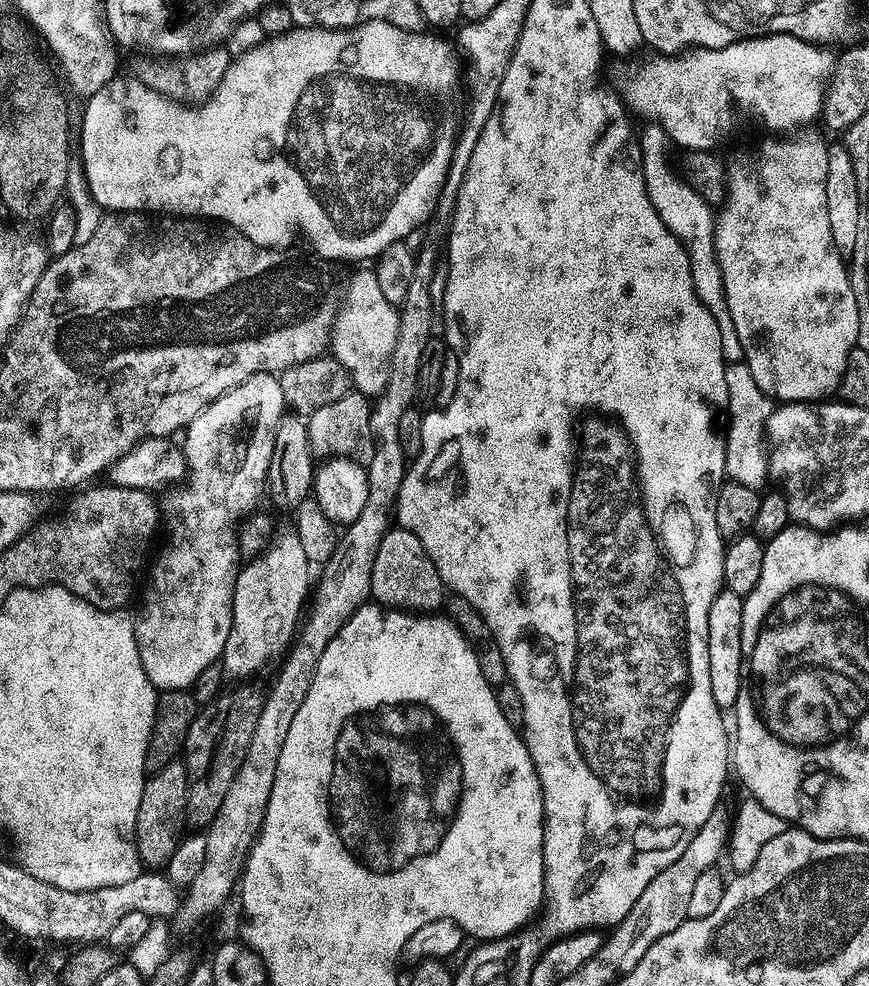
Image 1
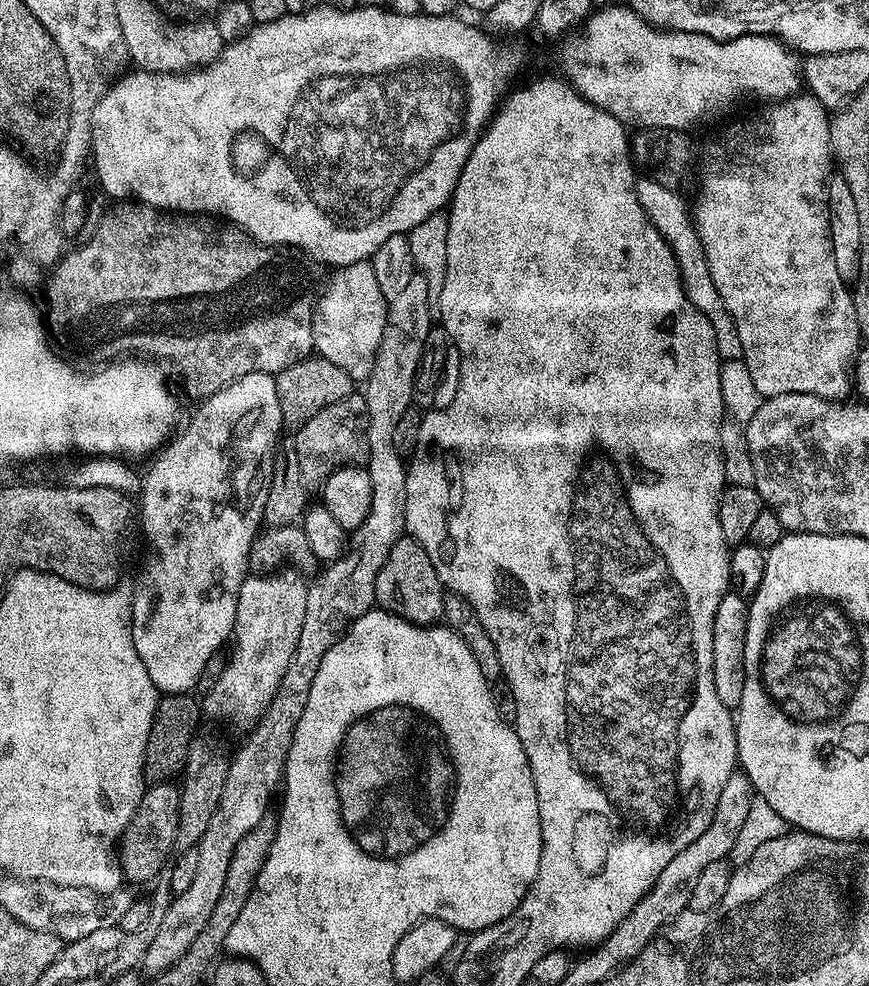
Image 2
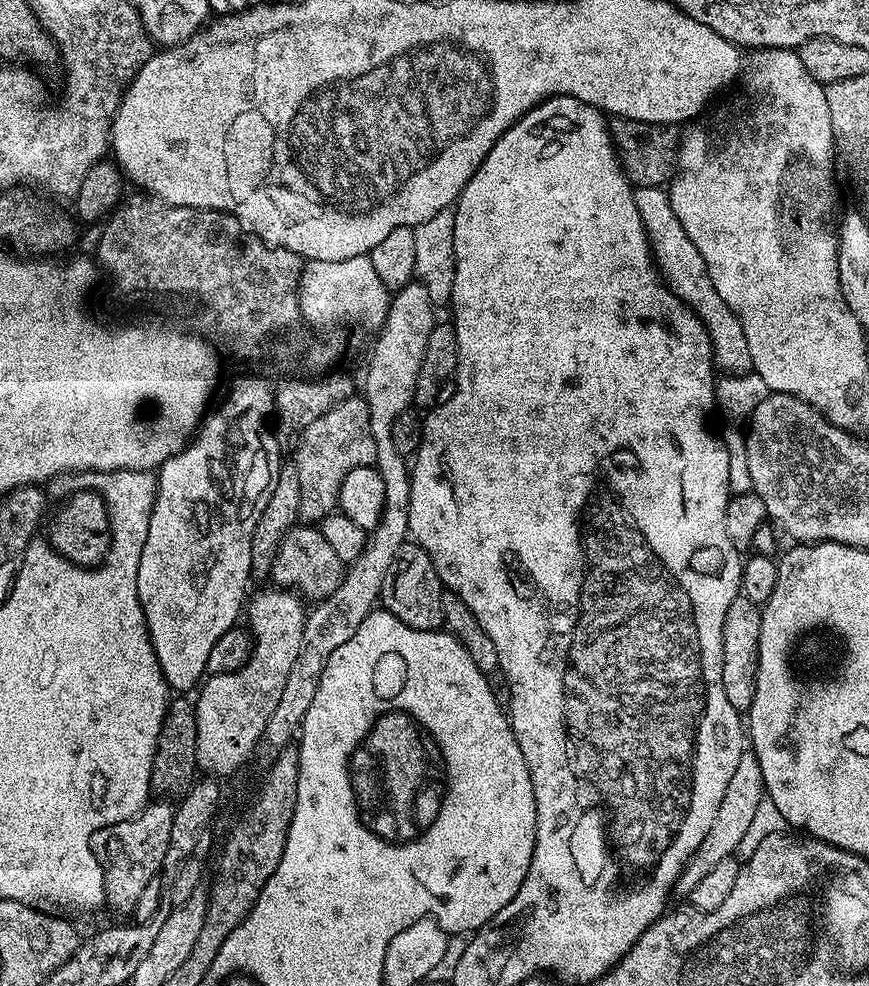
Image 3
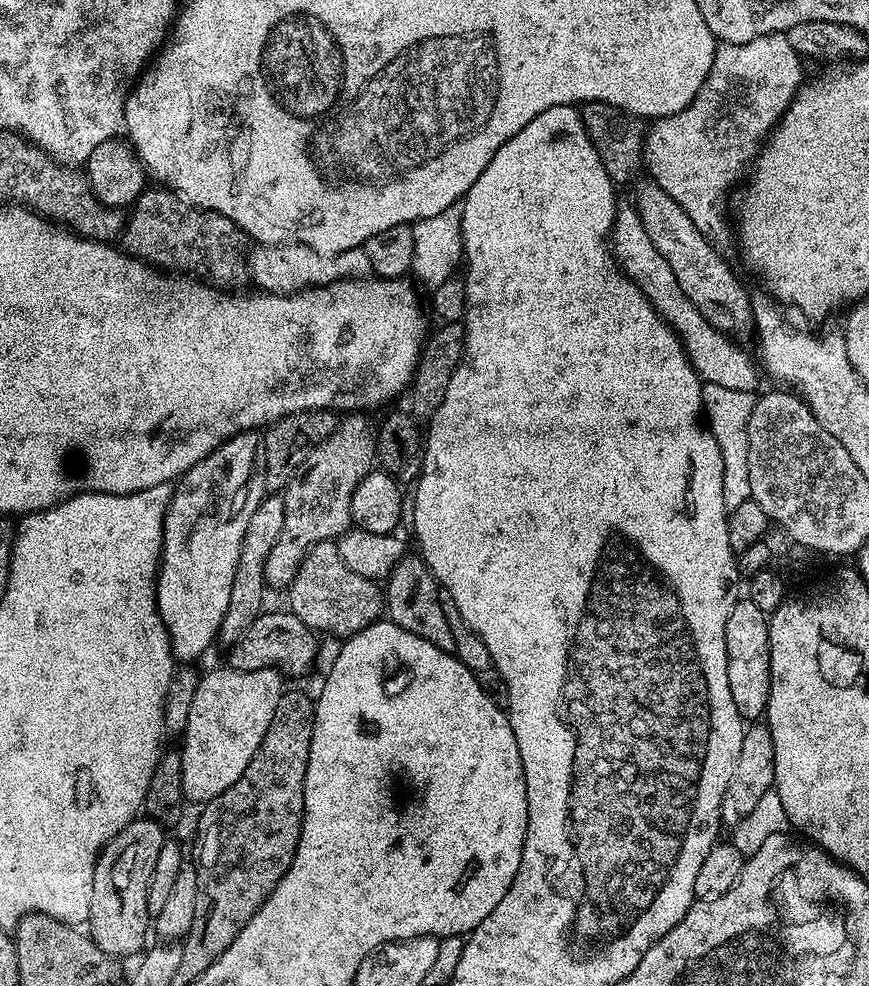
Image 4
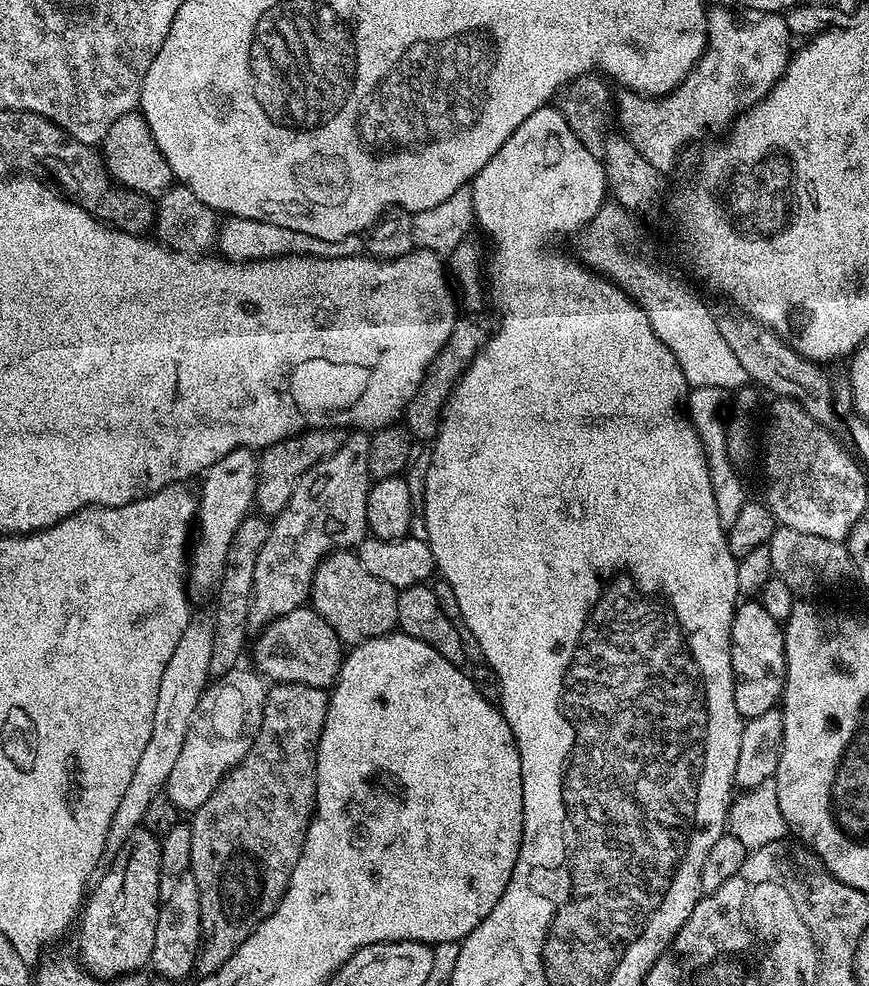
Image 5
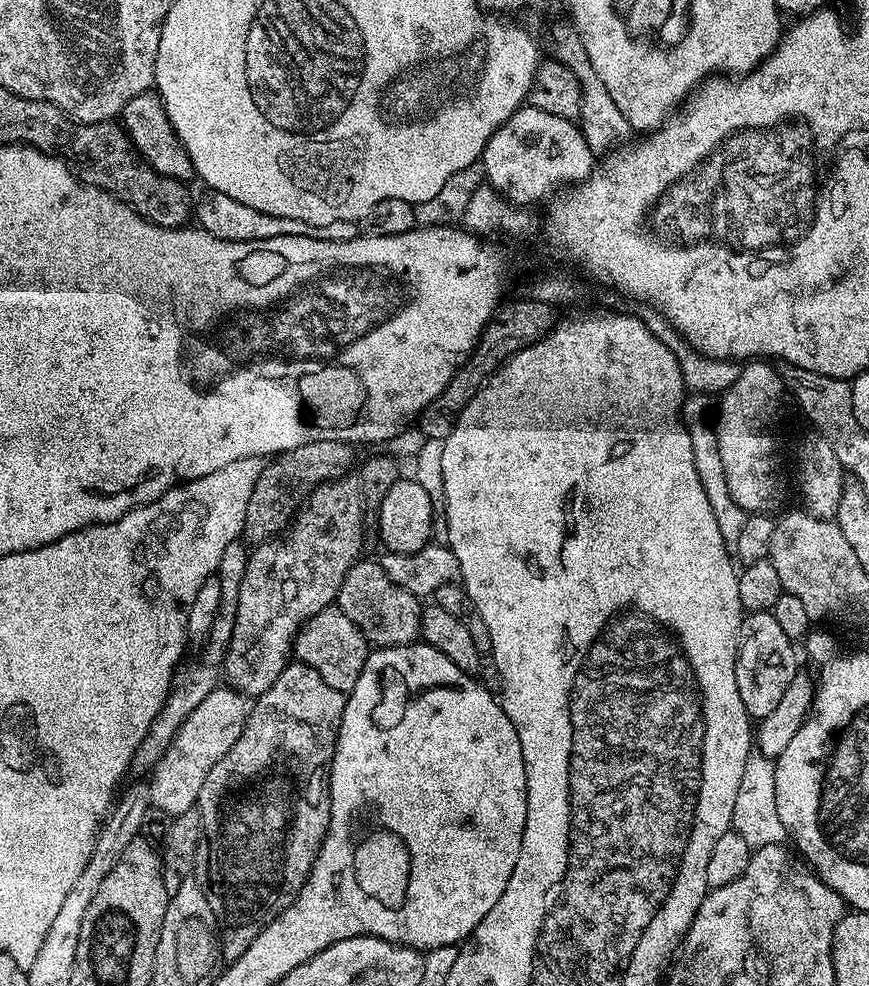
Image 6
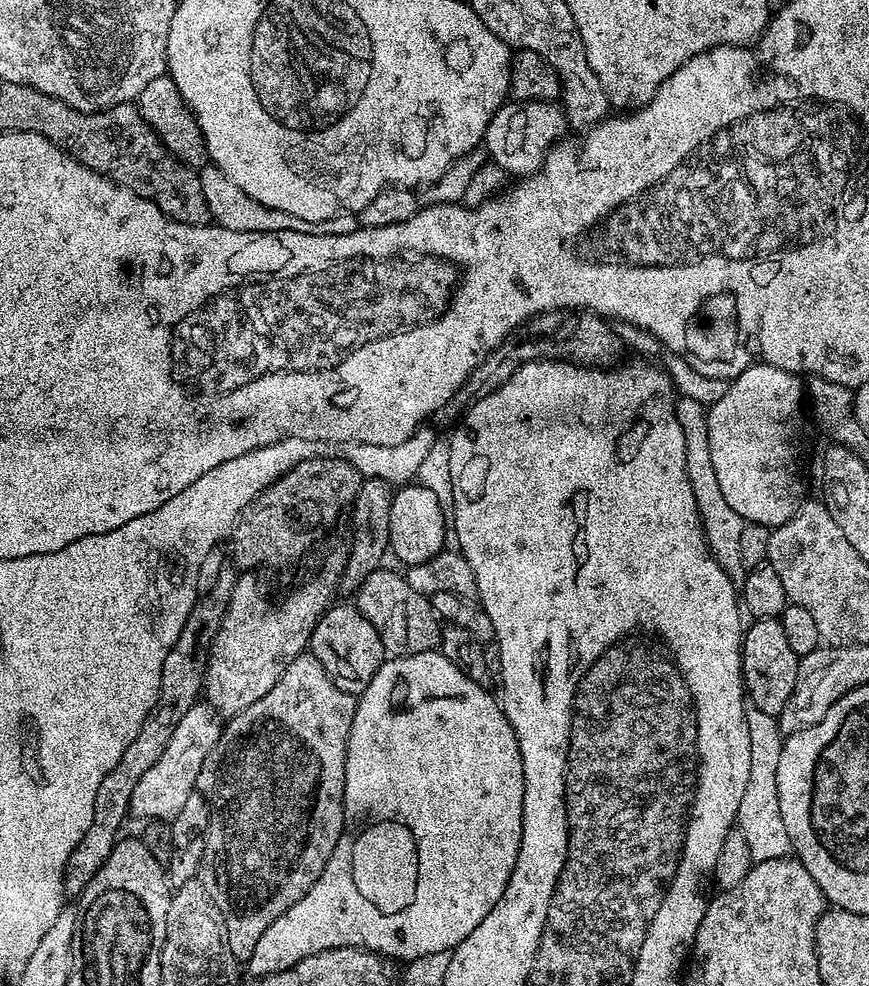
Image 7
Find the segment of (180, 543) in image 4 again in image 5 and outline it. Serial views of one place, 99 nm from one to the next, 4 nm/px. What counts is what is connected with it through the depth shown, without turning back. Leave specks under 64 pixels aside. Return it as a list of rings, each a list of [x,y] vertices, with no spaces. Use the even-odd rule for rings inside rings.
[[[250,448],[234,449],[226,454],[226,458],[214,462],[214,466],[203,473],[204,485],[198,488],[200,537],[197,540],[195,537],[194,547],[190,552],[190,584],[193,589],[201,588],[202,591],[211,593],[219,585],[234,534],[244,517],[249,515],[256,499],[256,477],[259,474],[257,453]]]

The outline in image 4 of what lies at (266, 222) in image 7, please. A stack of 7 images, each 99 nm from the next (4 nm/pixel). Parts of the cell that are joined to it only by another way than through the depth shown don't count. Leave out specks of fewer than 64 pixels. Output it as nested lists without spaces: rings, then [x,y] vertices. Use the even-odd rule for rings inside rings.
[[[257,243],[256,249],[246,256],[246,272],[257,280],[264,290],[295,292],[309,286],[333,284],[336,280],[364,278],[372,272],[370,258],[366,258],[363,247],[351,248],[342,254],[323,256],[305,244],[264,244]]]

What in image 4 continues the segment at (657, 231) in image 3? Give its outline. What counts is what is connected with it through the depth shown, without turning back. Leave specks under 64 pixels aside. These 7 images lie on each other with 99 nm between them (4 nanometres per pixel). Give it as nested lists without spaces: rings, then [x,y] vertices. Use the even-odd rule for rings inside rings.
[[[621,203],[617,207],[612,223],[610,248],[620,271],[640,287],[642,294],[656,308],[657,314],[676,333],[684,346],[684,352],[688,355],[688,361],[694,366],[704,384],[727,386],[730,390],[743,392],[757,391],[756,383],[759,382],[760,376],[756,373],[755,364],[740,349],[743,347],[737,341],[725,332],[719,332],[698,310],[698,306],[694,306],[694,302],[690,302],[690,298],[682,294],[682,286],[678,286],[674,270],[670,270],[666,258],[662,258],[662,254],[654,250],[654,242],[650,242],[650,234],[646,234],[646,226],[638,214],[635,203]]]

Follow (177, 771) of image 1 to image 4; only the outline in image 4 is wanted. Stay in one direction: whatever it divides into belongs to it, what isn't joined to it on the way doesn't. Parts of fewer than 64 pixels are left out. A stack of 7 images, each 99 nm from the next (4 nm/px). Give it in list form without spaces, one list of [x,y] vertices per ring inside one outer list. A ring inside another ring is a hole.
[[[152,818],[131,820],[117,836],[105,843],[96,857],[96,867],[92,870],[94,894],[86,924],[92,927],[92,941],[107,956],[135,957],[145,947],[148,932],[150,936],[148,891],[154,878],[154,866],[158,866],[158,854],[162,854],[166,839],[166,833],[156,823]]]

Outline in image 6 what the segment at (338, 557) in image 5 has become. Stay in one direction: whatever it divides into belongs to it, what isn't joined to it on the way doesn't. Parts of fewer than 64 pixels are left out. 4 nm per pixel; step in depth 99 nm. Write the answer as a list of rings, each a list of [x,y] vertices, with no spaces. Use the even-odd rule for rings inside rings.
[[[361,558],[353,564],[352,569],[336,595],[336,604],[362,630],[369,645],[376,648],[393,648],[403,644],[415,644],[420,636],[421,601],[402,586],[386,578],[386,570],[375,559]]]

